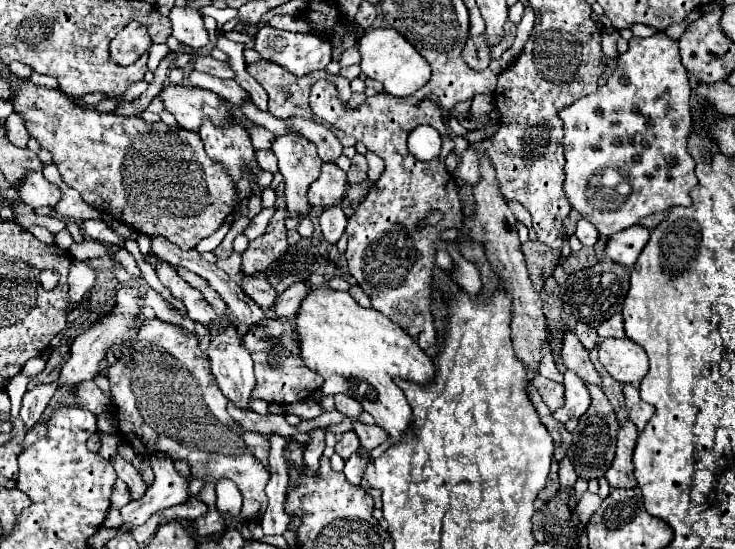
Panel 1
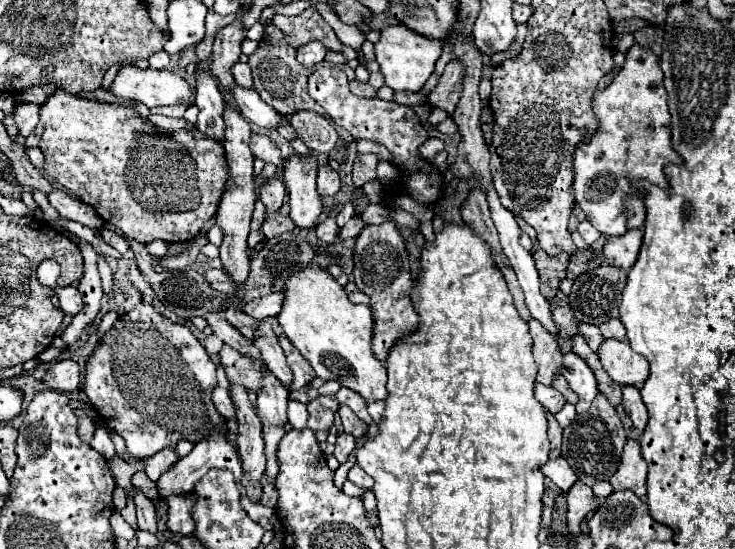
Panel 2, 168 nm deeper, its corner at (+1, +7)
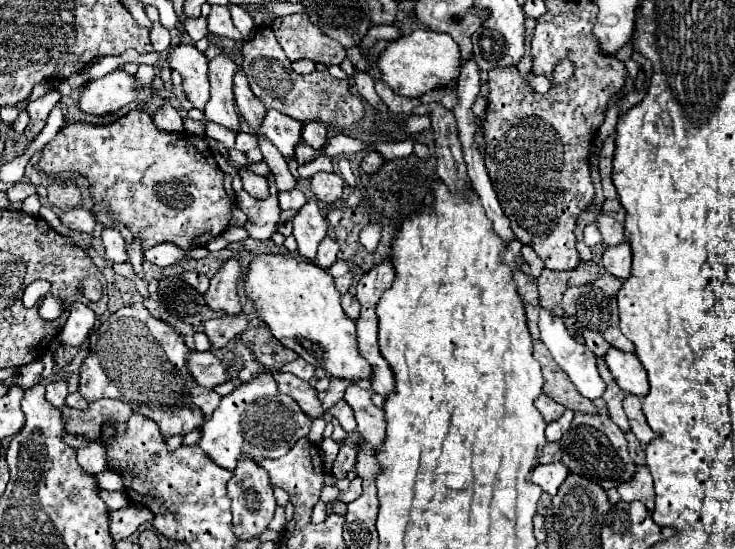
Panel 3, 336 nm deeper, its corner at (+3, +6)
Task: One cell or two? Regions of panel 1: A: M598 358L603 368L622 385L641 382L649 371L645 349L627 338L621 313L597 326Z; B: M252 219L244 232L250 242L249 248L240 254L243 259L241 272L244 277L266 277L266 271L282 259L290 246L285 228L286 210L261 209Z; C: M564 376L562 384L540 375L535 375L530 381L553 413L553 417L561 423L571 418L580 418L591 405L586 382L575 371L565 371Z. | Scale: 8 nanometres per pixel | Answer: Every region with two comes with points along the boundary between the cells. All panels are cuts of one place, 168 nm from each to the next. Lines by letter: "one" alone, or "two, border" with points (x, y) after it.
A: two, border (626, 337), (608, 336), (599, 338)
B: two, border (276, 211), (271, 215), (264, 231), (254, 239), (249, 240)
C: two, border (562, 383), (564, 386), (563, 402), (552, 412)

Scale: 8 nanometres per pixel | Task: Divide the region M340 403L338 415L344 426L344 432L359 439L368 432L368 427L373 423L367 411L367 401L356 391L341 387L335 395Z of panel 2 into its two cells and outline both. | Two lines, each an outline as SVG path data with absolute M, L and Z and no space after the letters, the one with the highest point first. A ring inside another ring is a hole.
M341 387L336 393L335 398L338 398L338 403L341 405L350 407L351 411L354 411L354 414L362 419L366 425L370 426L373 423L372 417L367 411L367 401L356 391Z
M340 405L338 415L344 426L344 432L349 433L349 435L354 436L354 438L359 439L360 436L368 432L369 426L366 425L362 419L358 418L354 414L354 411L351 411L347 405Z

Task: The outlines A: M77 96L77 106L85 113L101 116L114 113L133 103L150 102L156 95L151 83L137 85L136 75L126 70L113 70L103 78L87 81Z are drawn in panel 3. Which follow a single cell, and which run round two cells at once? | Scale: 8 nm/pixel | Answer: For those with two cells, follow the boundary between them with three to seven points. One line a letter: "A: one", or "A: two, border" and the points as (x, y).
A: one

